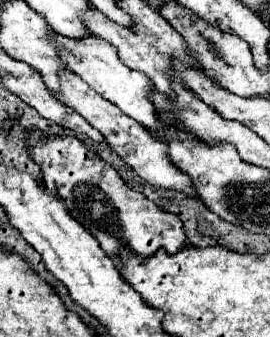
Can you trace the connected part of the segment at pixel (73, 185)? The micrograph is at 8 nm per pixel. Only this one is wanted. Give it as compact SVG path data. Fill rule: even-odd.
M45 133L29 135L29 155L43 169L45 189L65 203L65 209L93 233L113 261L119 259L121 245L143 259L151 257L159 247L173 255L187 245L187 235L177 215L159 209L145 195L129 189L119 173L89 151L77 137L45 135L47 141L43 141L43 135Z

